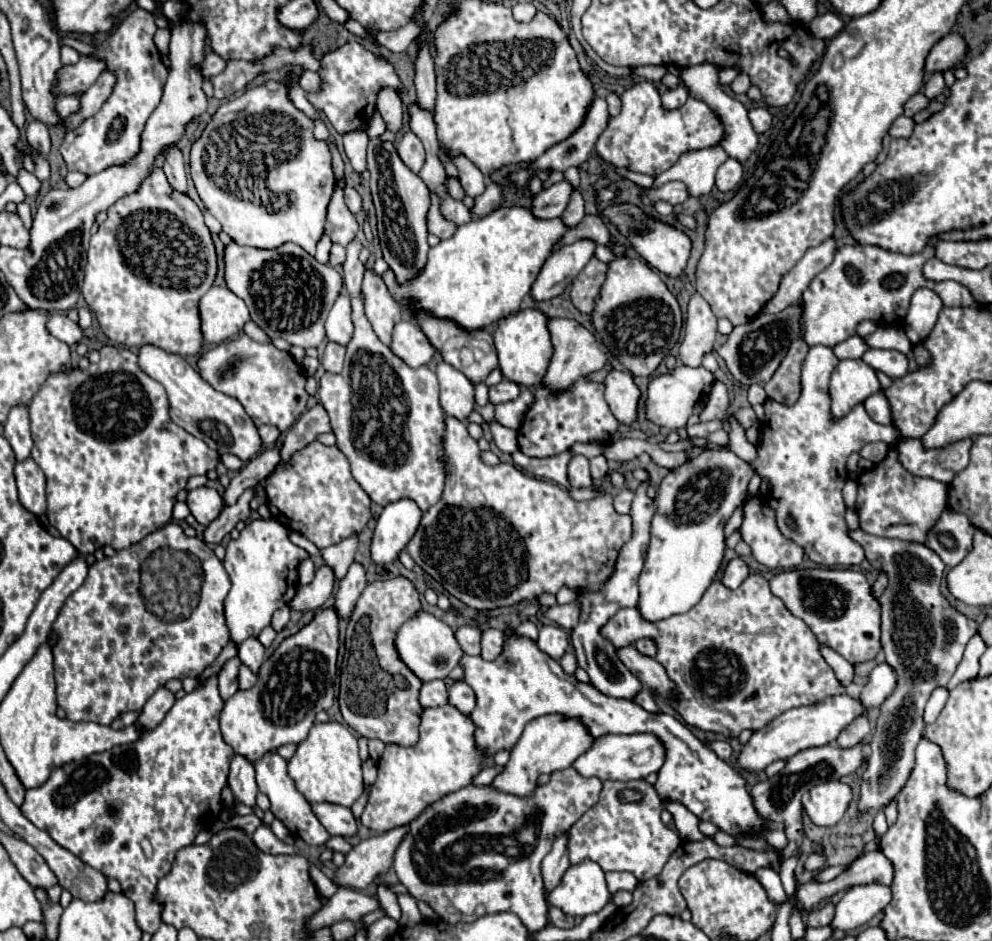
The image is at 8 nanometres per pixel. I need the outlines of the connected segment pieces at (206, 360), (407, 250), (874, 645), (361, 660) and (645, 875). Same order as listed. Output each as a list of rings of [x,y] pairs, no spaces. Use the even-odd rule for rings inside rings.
[[[239,333],[199,355],[197,367],[199,375],[215,391],[237,399],[257,427],[269,423],[285,433],[305,411],[309,395],[305,391],[303,369],[295,363],[291,353],[273,347],[271,343],[257,343],[245,333]]]
[[[375,111],[365,131],[369,135],[369,157],[367,157],[367,169],[371,175],[369,185],[377,211],[377,229],[379,229],[383,259],[395,271],[397,281],[407,281],[411,275],[419,273],[427,261],[429,245],[427,245],[425,217],[429,209],[429,189],[419,179],[419,175],[415,175],[399,159],[393,143],[383,143],[377,139],[377,135],[381,135],[383,131],[385,131],[385,123],[381,115]]]
[[[825,567],[805,571],[793,569],[775,575],[769,585],[773,595],[777,595],[795,617],[809,625],[819,643],[843,655],[851,665],[875,659],[879,653],[879,603],[871,595],[871,585],[863,573]]]
[[[395,577],[389,581],[377,581],[369,583],[365,591],[361,593],[357,607],[349,619],[347,625],[347,651],[341,665],[341,691],[339,691],[339,705],[345,723],[355,729],[359,735],[367,739],[381,739],[383,743],[397,743],[397,745],[413,745],[417,741],[417,727],[419,727],[419,715],[423,707],[417,701],[419,695],[419,679],[407,669],[407,665],[399,659],[393,637],[395,631],[419,611],[419,597],[413,587],[413,583],[405,577]]]
[[[605,781],[601,799],[593,805],[569,831],[569,859],[571,865],[591,859],[599,863],[603,871],[629,871],[639,881],[653,879],[659,875],[671,853],[679,847],[681,839],[677,833],[665,833],[661,823],[661,801],[647,801],[649,783],[639,781]],[[625,789],[635,789],[641,793],[639,801],[621,803],[619,793]],[[659,805],[659,807],[657,807]]]

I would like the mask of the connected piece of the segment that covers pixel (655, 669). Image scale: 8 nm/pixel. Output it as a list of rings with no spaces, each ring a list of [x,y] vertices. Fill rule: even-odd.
[[[625,645],[625,647],[619,647],[617,649],[617,655],[619,659],[623,661],[623,665],[647,687],[655,689],[659,695],[663,697],[669,697],[671,689],[673,689],[673,683],[669,681],[665,669],[661,663],[657,663],[655,659],[639,653],[635,649],[635,645]]]

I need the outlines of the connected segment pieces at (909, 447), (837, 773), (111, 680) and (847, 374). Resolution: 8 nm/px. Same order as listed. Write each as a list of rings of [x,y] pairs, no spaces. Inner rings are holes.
[[[903,439],[897,445],[899,463],[917,477],[931,477],[941,483],[951,483],[953,477],[969,463],[971,439],[951,443],[945,449],[925,451],[919,439]]]
[[[859,743],[851,749],[839,749],[833,745],[823,745],[823,747],[811,747],[805,749],[801,753],[797,753],[795,757],[791,757],[785,765],[785,769],[781,773],[777,773],[775,777],[767,779],[767,781],[759,781],[755,787],[751,787],[751,795],[753,795],[753,803],[757,813],[763,819],[769,819],[773,823],[783,823],[789,845],[783,849],[783,857],[791,857],[799,853],[799,843],[803,837],[803,825],[801,825],[801,795],[817,785],[817,783],[825,783],[825,781],[837,781],[839,777],[851,775],[855,773],[861,763],[865,759],[865,743]]]
[[[167,523],[139,543],[117,551],[115,557],[105,557],[91,565],[85,583],[65,601],[57,621],[53,623],[53,631],[59,637],[53,649],[57,703],[65,709],[67,719],[109,725],[121,713],[141,709],[143,703],[167,681],[197,677],[229,643],[229,629],[223,615],[223,601],[229,589],[231,581],[213,549],[197,537],[185,537],[177,523]],[[155,547],[183,547],[183,551],[195,551],[195,555],[203,559],[203,599],[199,599],[195,615],[191,615],[191,619],[183,619],[183,623],[159,623],[155,615],[147,615],[147,611],[143,611],[143,595],[139,595],[139,563],[143,563],[143,555],[147,555],[147,551],[155,551]]]
[[[863,359],[839,361],[829,385],[831,415],[843,417],[875,391],[881,391],[881,383],[873,367],[863,363]]]

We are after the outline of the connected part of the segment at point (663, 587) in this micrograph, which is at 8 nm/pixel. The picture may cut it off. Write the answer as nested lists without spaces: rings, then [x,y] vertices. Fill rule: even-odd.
[[[705,451],[699,457],[683,463],[683,467],[671,469],[661,481],[657,493],[657,513],[651,523],[651,543],[645,559],[645,567],[639,575],[639,611],[641,617],[655,623],[675,613],[685,613],[699,603],[707,587],[711,585],[725,551],[723,525],[731,513],[745,501],[747,483],[755,475],[751,463],[745,463],[731,451]]]

